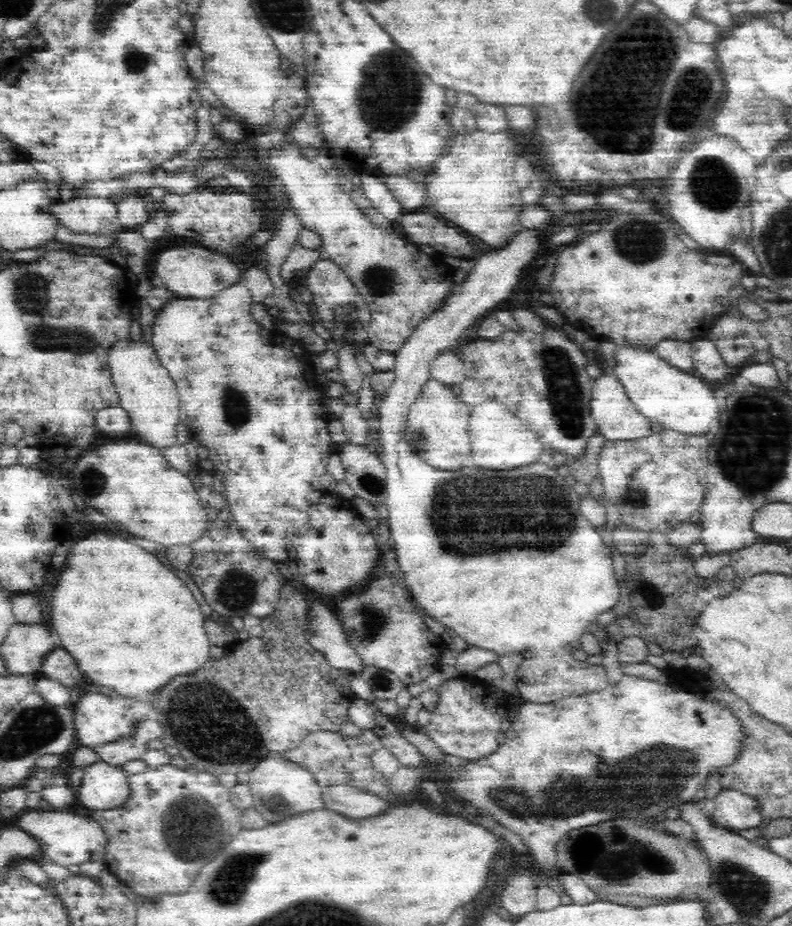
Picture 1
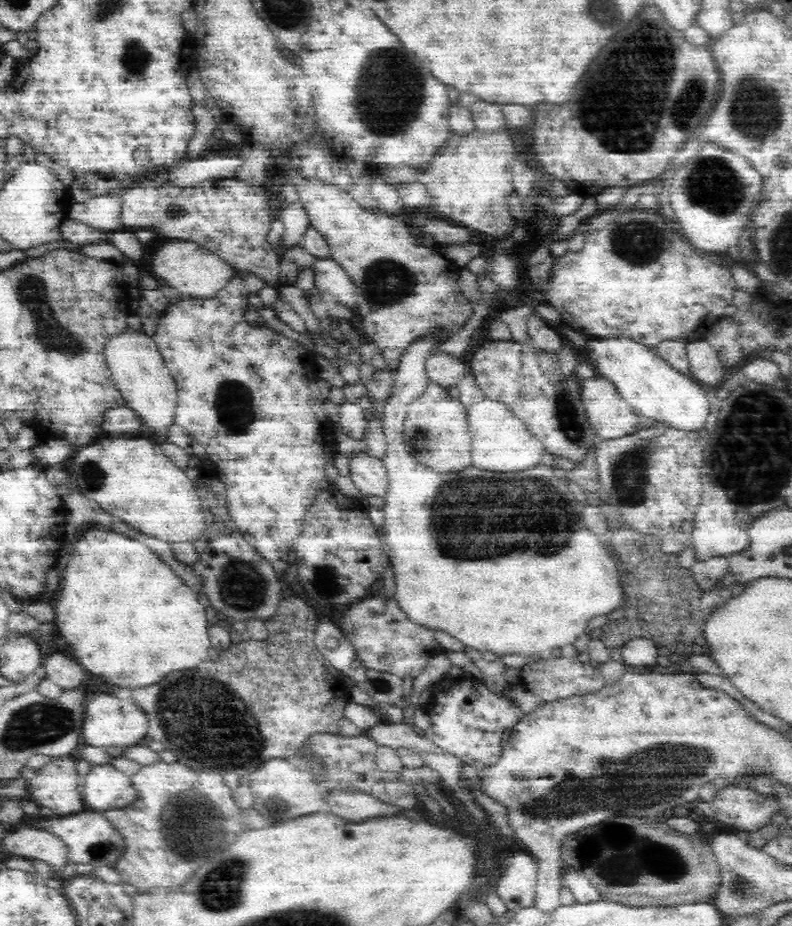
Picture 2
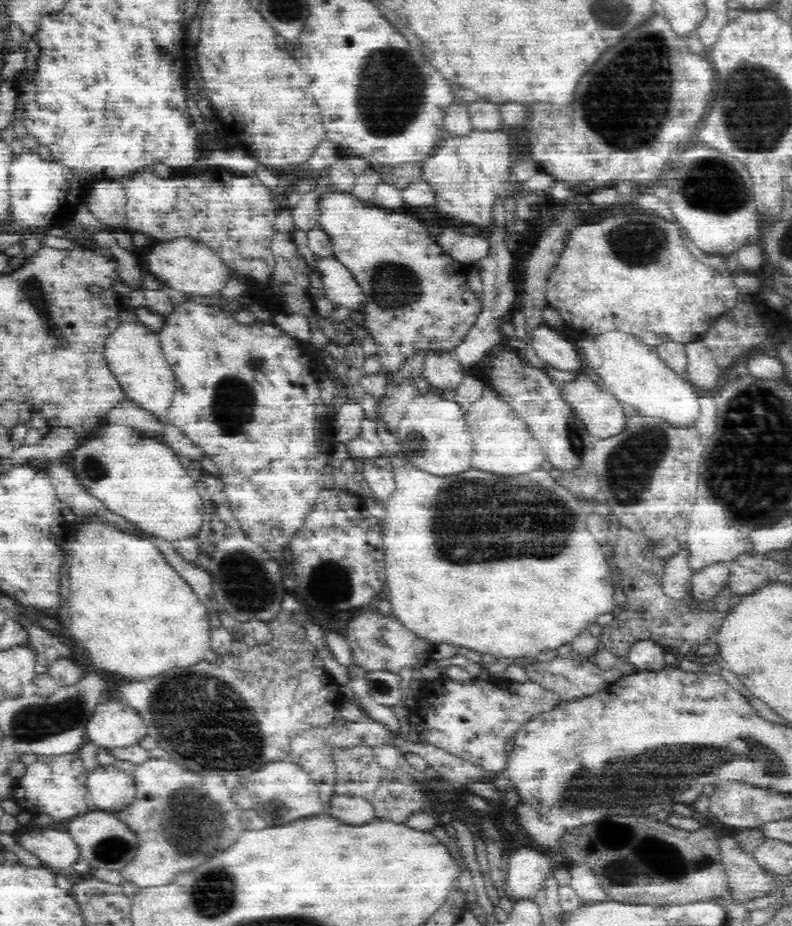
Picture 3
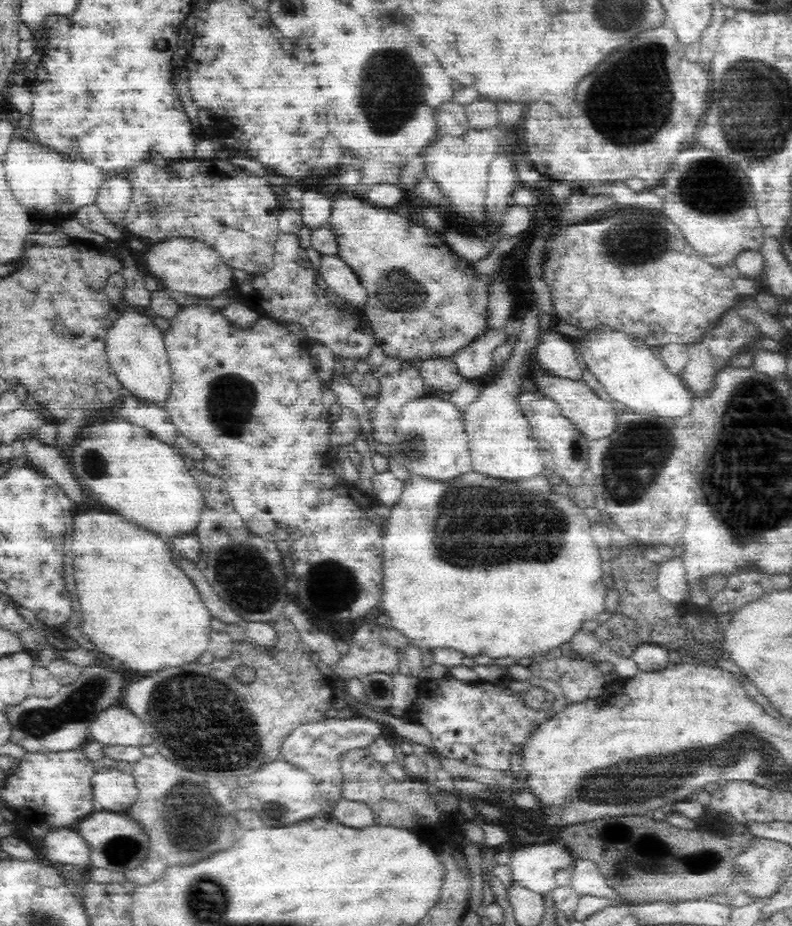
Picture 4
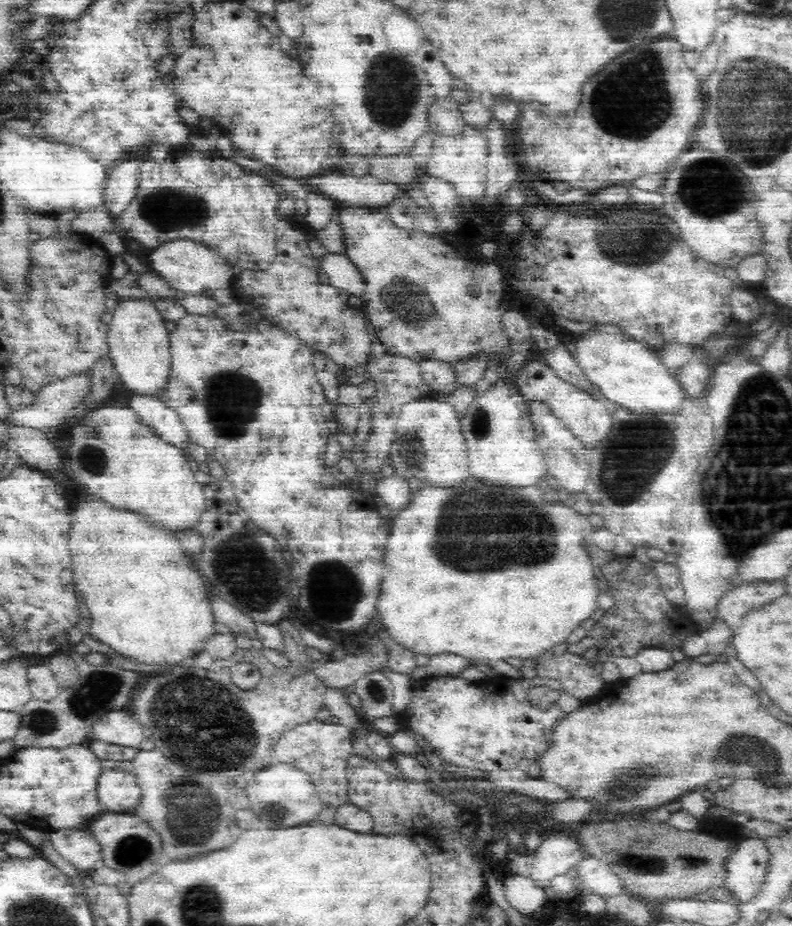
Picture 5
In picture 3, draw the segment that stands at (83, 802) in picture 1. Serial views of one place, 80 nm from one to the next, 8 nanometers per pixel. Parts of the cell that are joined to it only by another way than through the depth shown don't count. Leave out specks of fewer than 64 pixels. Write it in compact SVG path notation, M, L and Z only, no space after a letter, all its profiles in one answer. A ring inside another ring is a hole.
M97 764L92 772L88 773L88 790L93 809L117 812L124 810L133 800L136 800L136 785L128 770L121 770L115 764L102 768Z

